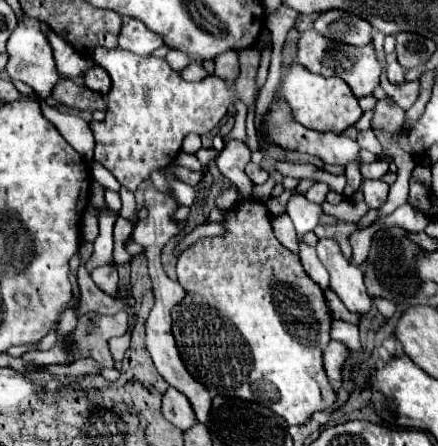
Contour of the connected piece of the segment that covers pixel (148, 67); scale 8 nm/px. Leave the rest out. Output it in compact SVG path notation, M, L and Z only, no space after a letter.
M97 48L95 62L105 68L113 80L107 94L107 116L103 122L91 122L95 134L95 160L103 164L127 190L135 192L141 182L149 180L153 170L169 166L181 150L181 142L189 132L207 134L227 114L235 98L253 104L255 76L259 54L255 48L241 52L241 74L231 90L221 78L209 76L201 82L185 82L179 72L171 70L163 58L137 56L127 50Z

